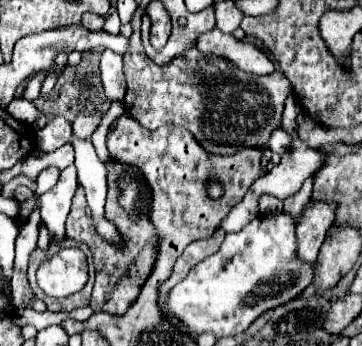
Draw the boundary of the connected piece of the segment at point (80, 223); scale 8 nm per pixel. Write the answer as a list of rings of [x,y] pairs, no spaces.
[[[115,159],[105,161],[107,167],[107,203],[105,203],[105,217],[117,227],[117,231],[121,231],[121,239],[125,239],[125,247],[113,247],[113,243],[105,243],[105,239],[101,239],[101,235],[97,235],[97,229],[93,227],[93,219],[91,219],[91,211],[87,207],[85,201],[85,193],[81,191],[81,187],[77,189],[75,197],[73,197],[73,205],[71,205],[71,213],[65,221],[65,235],[73,237],[73,239],[81,239],[89,245],[89,249],[93,251],[93,263],[95,263],[95,287],[93,287],[93,297],[91,297],[91,309],[95,313],[103,311],[109,315],[123,315],[135,301],[137,295],[141,291],[141,283],[145,283],[145,279],[149,277],[149,271],[153,271],[153,263],[157,259],[157,243],[159,243],[159,235],[151,223],[151,191],[143,189],[141,197],[147,201],[141,207],[141,215],[137,219],[131,219],[129,213],[119,207],[117,199],[121,195],[119,189],[119,179],[123,175],[141,179],[139,169],[133,165],[123,165],[117,163]]]

